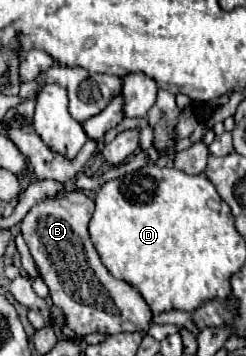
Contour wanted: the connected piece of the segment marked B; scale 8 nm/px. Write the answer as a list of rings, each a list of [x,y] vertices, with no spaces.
[[[80,189],[44,197],[22,219],[22,235],[50,289],[52,303],[66,315],[66,323],[78,335],[88,333],[146,333],[152,327],[152,311],[142,295],[108,273],[88,235],[94,201]]]

